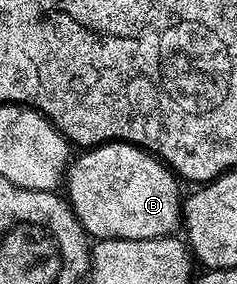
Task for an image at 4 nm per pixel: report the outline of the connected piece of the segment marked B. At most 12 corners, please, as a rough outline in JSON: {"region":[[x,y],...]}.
{"region":[[127,141],[77,154],[64,196],[99,241],[179,232],[174,170]]}

